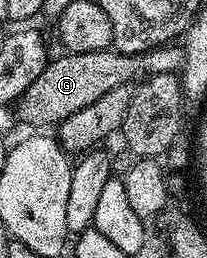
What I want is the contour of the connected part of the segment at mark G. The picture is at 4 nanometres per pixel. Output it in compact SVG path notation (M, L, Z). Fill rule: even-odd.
M178 44L157 46L143 54L121 54L113 48L100 52L59 53L59 58L51 57L46 63L44 72L18 97L16 118L19 123L27 122L30 128L56 128L72 112L88 108L88 104L100 100L104 92L112 88L141 83L151 74L178 74L182 69L182 47ZM50 126L50 127L46 127Z

